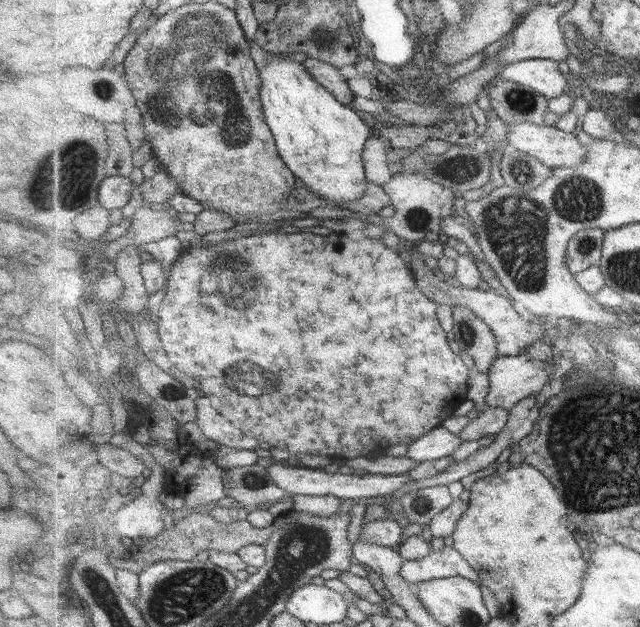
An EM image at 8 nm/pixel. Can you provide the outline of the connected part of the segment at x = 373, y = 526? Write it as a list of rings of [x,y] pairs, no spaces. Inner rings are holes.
[[[390,516],[385,519],[374,519],[362,524],[360,538],[367,543],[393,548],[400,545],[407,536],[407,529],[401,528]]]

